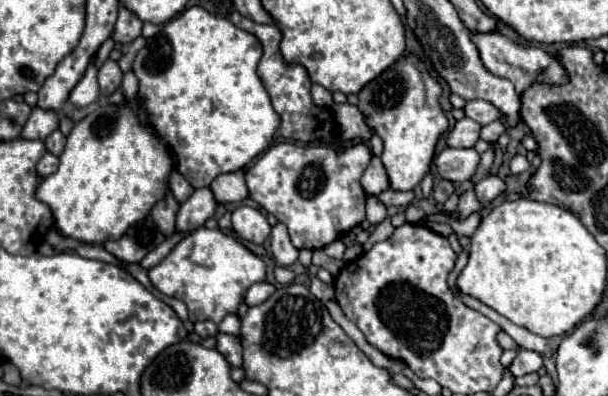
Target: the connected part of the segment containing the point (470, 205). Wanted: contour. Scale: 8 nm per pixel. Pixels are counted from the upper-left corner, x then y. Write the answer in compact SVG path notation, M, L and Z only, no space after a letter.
M465 191L465 193L461 195L461 201L459 201L457 206L459 220L466 219L469 215L480 209L483 209L483 203L477 199L475 191Z

